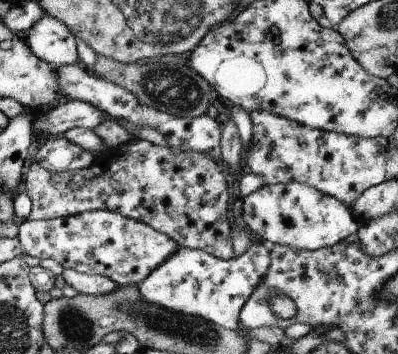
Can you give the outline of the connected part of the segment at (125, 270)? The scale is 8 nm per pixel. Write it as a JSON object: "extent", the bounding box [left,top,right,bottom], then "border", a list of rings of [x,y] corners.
{"extent":[18,210,180,288],"border":[[[109,210],[86,211],[66,218],[26,220],[19,226],[18,240],[23,253],[39,259],[54,259],[63,268],[82,274],[107,276],[119,288],[139,285],[180,245],[150,225]]]}

